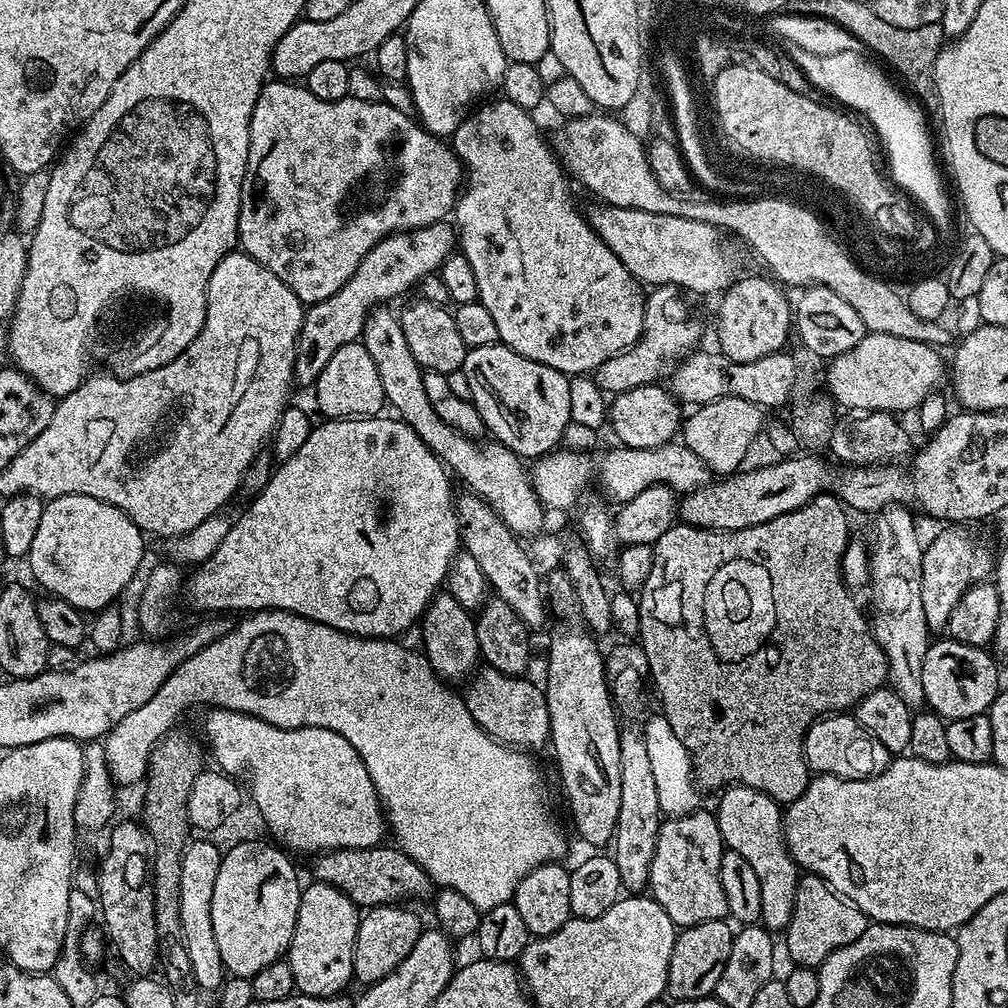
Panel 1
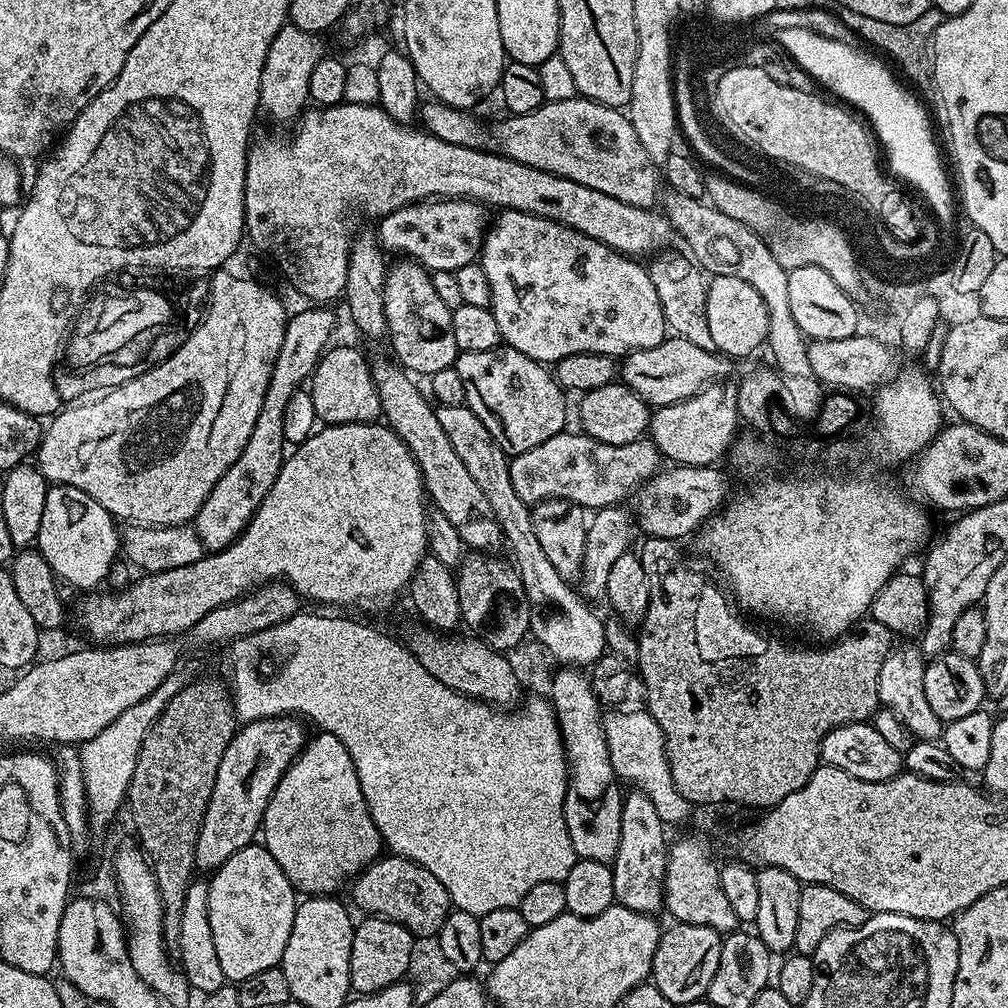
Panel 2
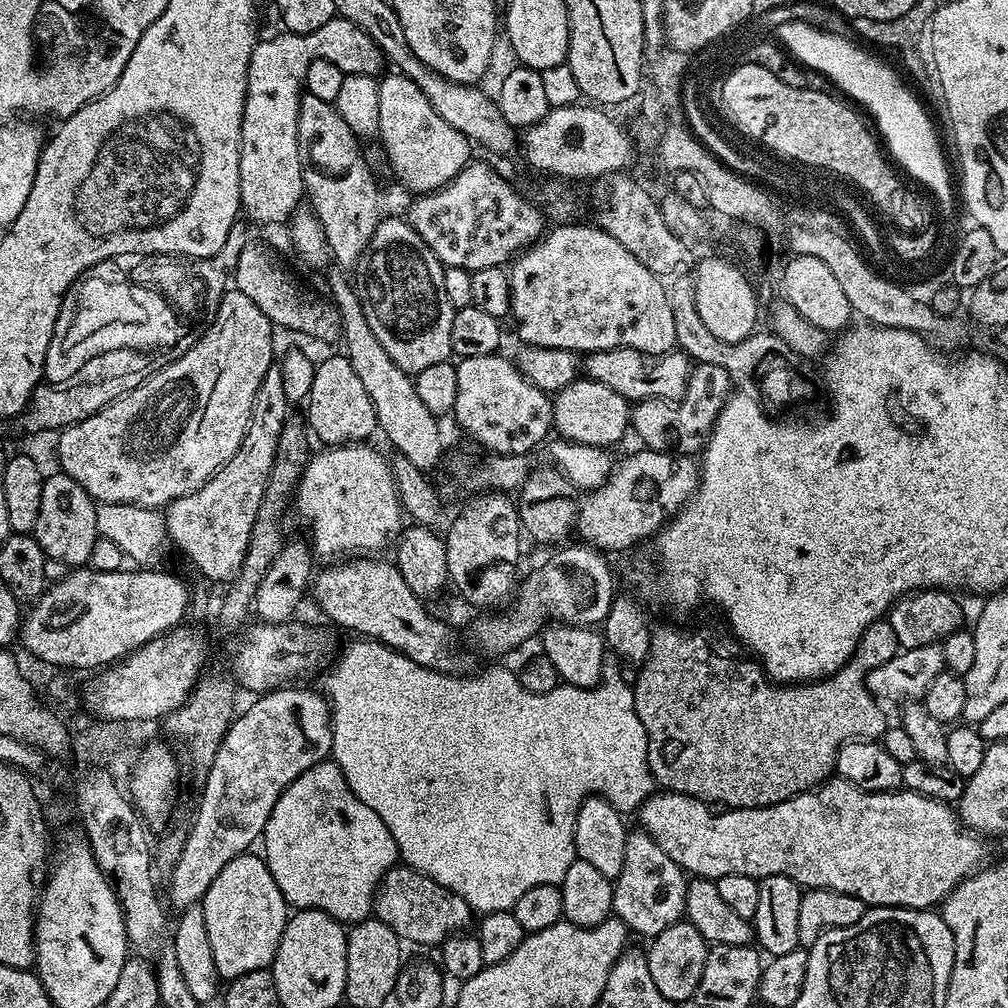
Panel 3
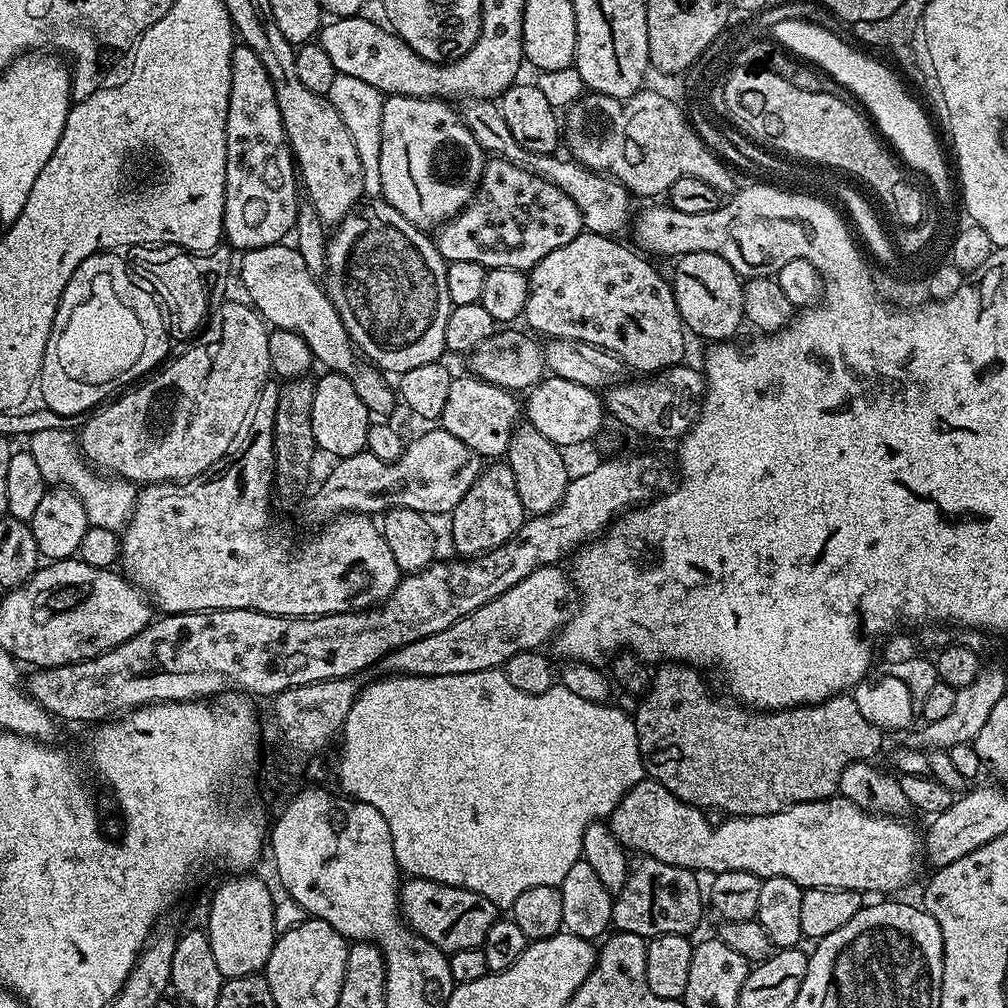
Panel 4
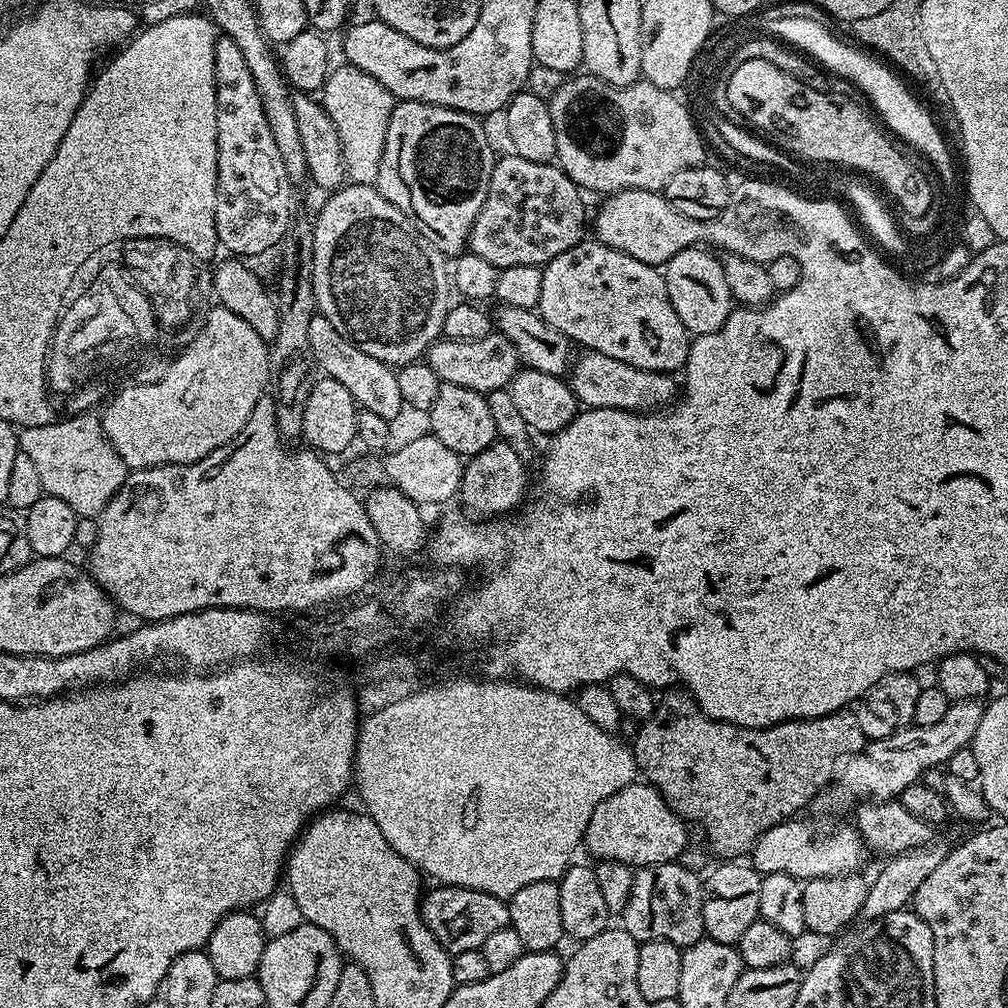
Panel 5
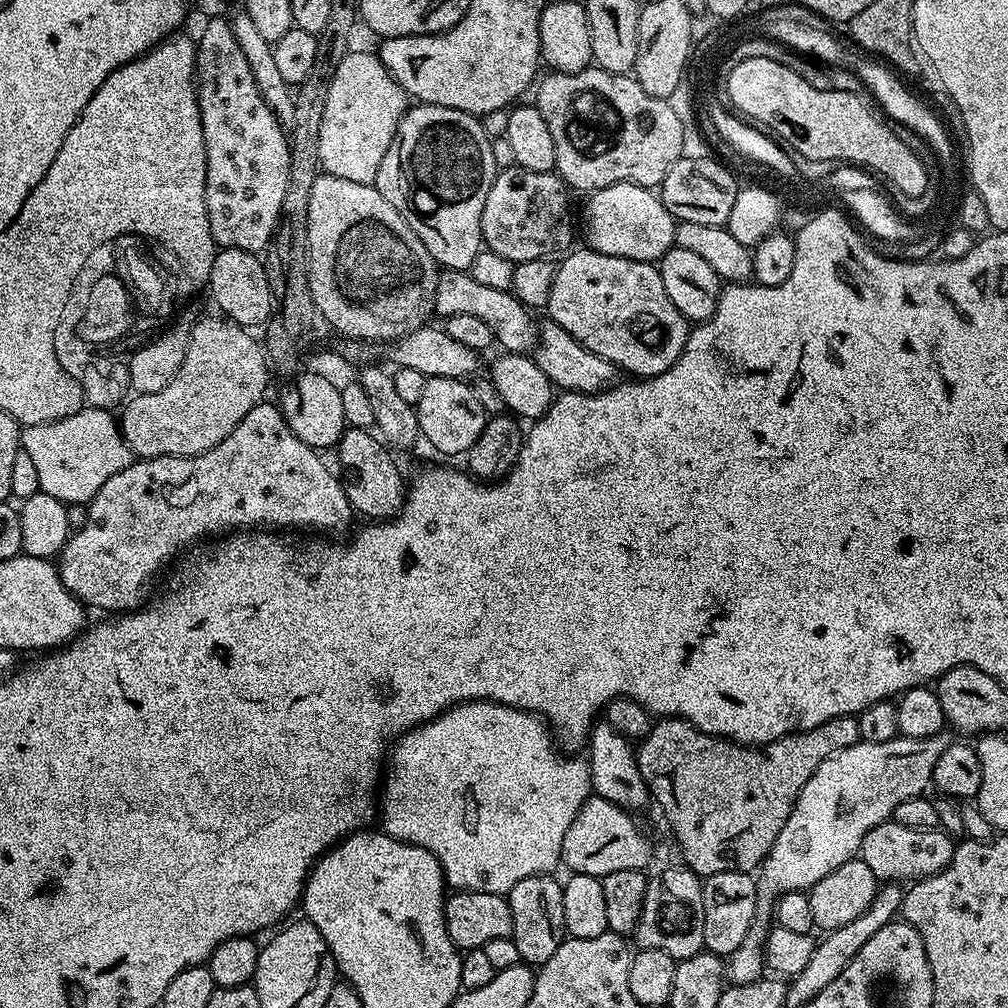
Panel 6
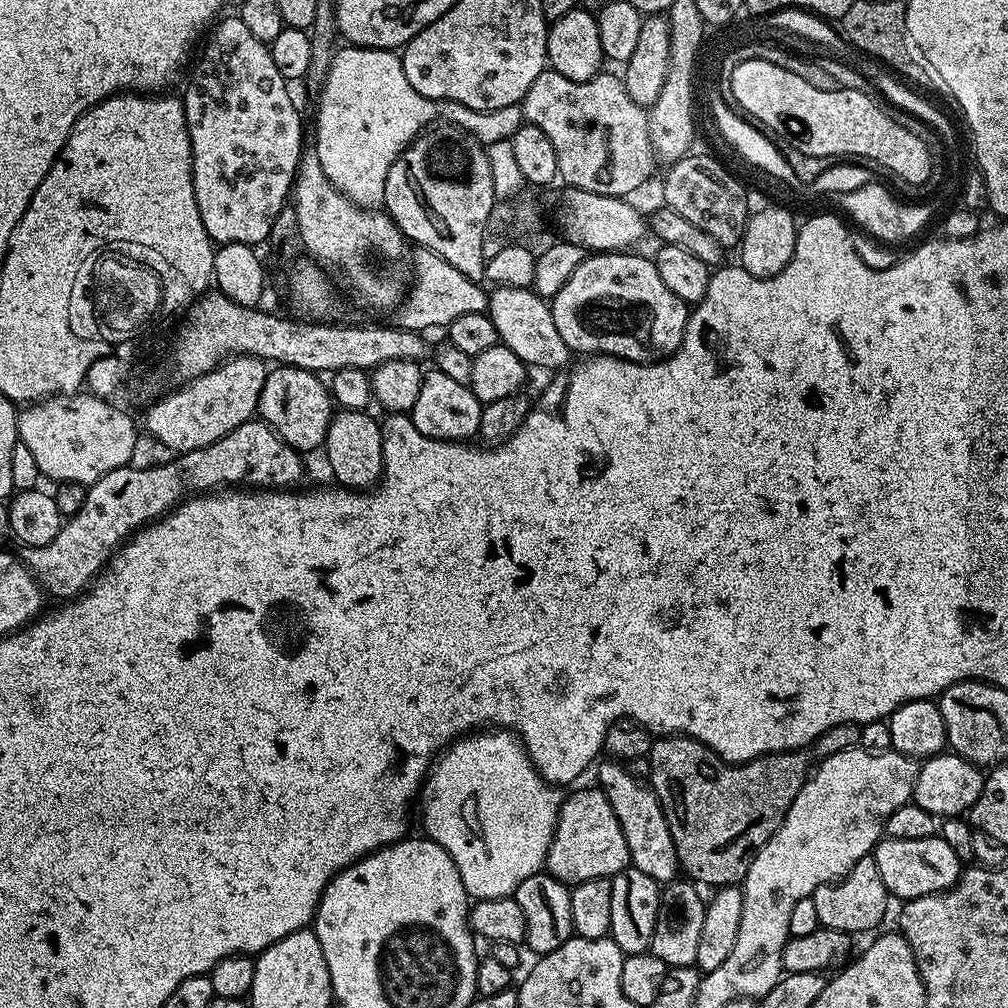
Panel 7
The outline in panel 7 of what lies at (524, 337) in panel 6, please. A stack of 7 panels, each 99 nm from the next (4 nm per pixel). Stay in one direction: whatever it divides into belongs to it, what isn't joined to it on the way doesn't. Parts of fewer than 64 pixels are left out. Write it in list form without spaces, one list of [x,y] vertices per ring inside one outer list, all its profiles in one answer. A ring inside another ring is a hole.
[[[413,247],[410,252],[410,287],[400,307],[395,309],[395,327],[424,334],[427,328],[443,329],[461,314],[487,312],[488,292],[480,287],[477,281],[466,278],[460,270],[454,270],[446,258],[434,254],[434,250]]]

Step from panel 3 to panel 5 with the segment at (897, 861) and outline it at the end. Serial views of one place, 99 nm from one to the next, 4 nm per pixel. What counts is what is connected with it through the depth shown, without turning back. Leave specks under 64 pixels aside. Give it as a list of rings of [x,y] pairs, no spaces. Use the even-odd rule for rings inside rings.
[[[633,782],[598,802],[590,814],[590,826],[583,847],[597,861],[613,860],[632,865],[633,869],[651,864],[670,864],[681,859],[688,844],[689,825],[662,798],[660,791],[647,782]],[[805,818],[783,820],[778,826],[766,830],[750,853],[751,863],[761,874],[790,874],[798,881],[850,876],[861,871],[866,845],[851,823],[815,824]]]

